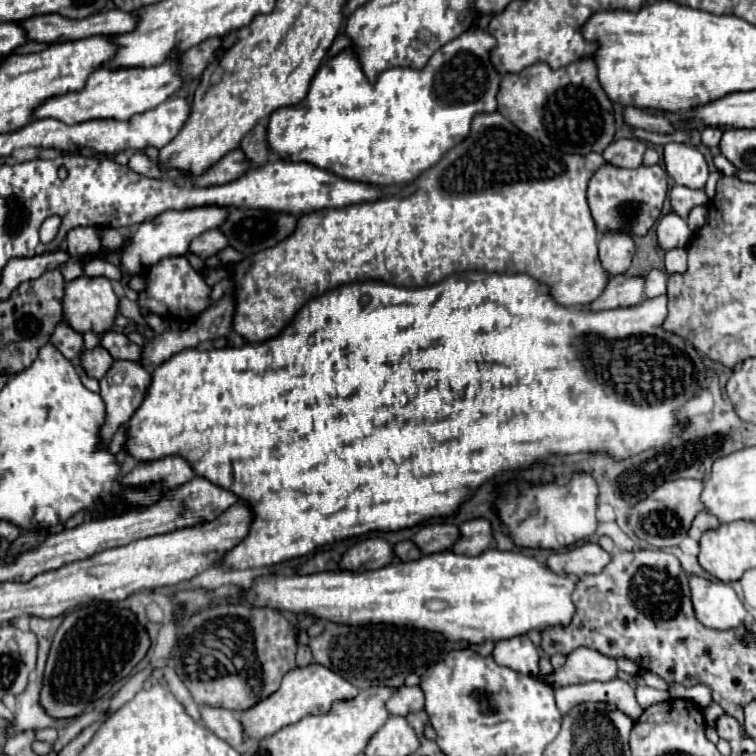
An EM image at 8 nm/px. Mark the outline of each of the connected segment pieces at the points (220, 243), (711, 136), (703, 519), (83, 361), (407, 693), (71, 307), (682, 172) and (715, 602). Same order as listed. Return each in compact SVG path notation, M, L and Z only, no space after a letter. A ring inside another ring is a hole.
M208 230L208 232L196 236L190 242L190 252L196 254L196 256L200 256L202 260L206 260L206 254L208 256L214 256L216 252L220 252L226 246L228 246L226 236L220 230Z
M704 126L704 130L702 130L702 144L708 146L708 148L714 148L714 146L718 146L720 136L722 136L722 130L720 128Z
M700 512L700 514L694 518L694 522L692 522L690 530L688 530L688 536L694 538L694 540L698 540L698 538L704 534L704 530L716 528L718 524L720 524L720 522L718 522L714 516L710 516L710 514L706 514L706 512Z
M96 346L94 350L82 350L80 352L80 360L78 364L82 366L82 370L90 376L90 378L96 378L100 380L112 366L112 358L110 354L102 348L102 346Z
M400 686L390 700L386 702L386 710L388 714L398 714L398 716L408 716L408 714L416 714L424 708L424 694L420 690L420 686Z
M80 276L64 286L64 298L62 298L62 308L64 308L64 322L84 334L84 332L96 332L104 334L116 318L118 304L116 304L116 294L112 290L112 284L108 278L90 278L90 276Z
M668 142L664 146L664 166L674 182L686 188L704 188L710 174L704 156L680 142Z
M692 576L690 590L696 618L712 630L738 628L748 616L744 604L730 584Z

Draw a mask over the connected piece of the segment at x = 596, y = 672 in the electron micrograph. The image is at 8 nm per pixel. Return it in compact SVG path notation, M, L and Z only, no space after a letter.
M578 648L568 658L566 664L554 670L552 674L542 676L550 686L572 686L572 684L584 684L592 680L612 680L616 678L618 666L614 658L606 658L604 654L598 654L596 650Z

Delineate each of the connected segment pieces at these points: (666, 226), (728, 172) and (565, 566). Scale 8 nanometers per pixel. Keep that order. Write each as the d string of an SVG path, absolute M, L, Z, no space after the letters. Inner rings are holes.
M670 212L666 214L660 222L658 222L658 248L672 250L672 248L686 248L690 238L692 238L692 230L688 228L686 220L682 220L678 214Z
M714 156L714 160L712 160L714 166L722 171L721 173L725 176L735 176L737 173L737 169L734 165L732 165L724 156Z
M586 542L582 546L576 546L566 552L554 552L546 564L552 570L584 576L584 574L600 574L612 560L612 554L608 554L600 544Z

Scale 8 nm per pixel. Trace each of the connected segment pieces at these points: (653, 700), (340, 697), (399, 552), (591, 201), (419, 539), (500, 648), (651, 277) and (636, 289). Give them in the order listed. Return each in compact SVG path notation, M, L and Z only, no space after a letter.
M638 682L636 684L636 700L646 710L646 708L650 708L654 704L660 704L660 702L670 700L670 694L668 692L662 692L662 690L654 690L654 688Z
M308 664L304 668L294 668L282 678L282 684L274 694L256 702L254 706L246 708L244 712L240 712L244 736L250 740L262 740L262 738L278 732L280 728L284 728L288 724L300 722L306 716L330 712L334 702L354 700L356 696L358 696L358 688L354 688L348 680L344 680L342 676L334 674L332 670L328 670L320 664Z
M410 540L398 542L392 550L394 550L394 554L396 554L396 558L398 558L400 562L412 562L412 560L418 560L418 558L422 556L420 550L416 552L416 546L414 546Z
M604 164L588 182L588 206L598 232L628 232L632 236L644 236L660 216L666 192L668 176L660 164L638 166L634 170Z
M428 524L412 536L412 542L422 554L434 554L438 550L448 550L454 538L458 538L458 528L454 524Z
M528 636L512 638L510 642L498 642L494 646L492 658L500 666L512 668L522 674L538 676L538 652Z
M652 270L646 278L646 296L656 298L662 294L666 294L666 276L664 276L664 272Z
M614 276L608 280L604 292L588 304L590 310L612 310L622 306L636 306L644 300L644 278Z

